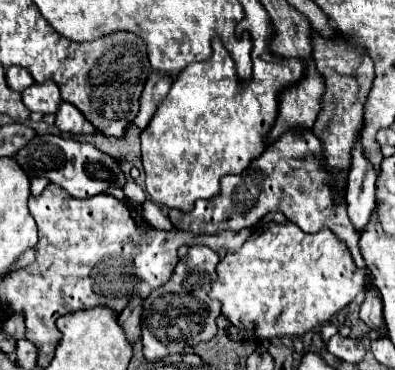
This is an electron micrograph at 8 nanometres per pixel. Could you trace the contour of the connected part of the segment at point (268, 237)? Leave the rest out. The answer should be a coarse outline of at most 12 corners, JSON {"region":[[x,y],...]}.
{"region":[[269,223],[217,265],[231,325],[299,337],[363,291],[329,229]]}

